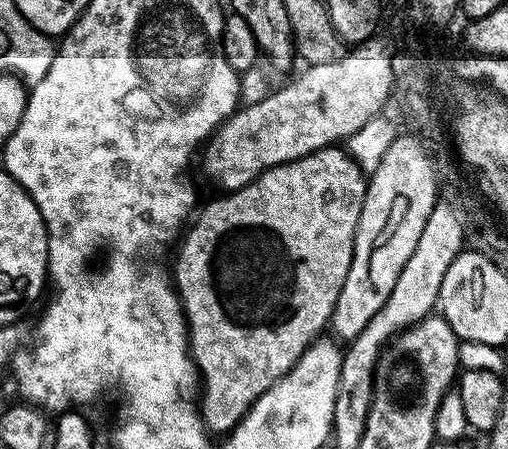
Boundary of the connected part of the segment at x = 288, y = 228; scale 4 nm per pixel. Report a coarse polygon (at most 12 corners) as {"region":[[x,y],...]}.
{"region":[[324,147],[192,216],[171,278],[232,432],[330,326],[366,172]]}

